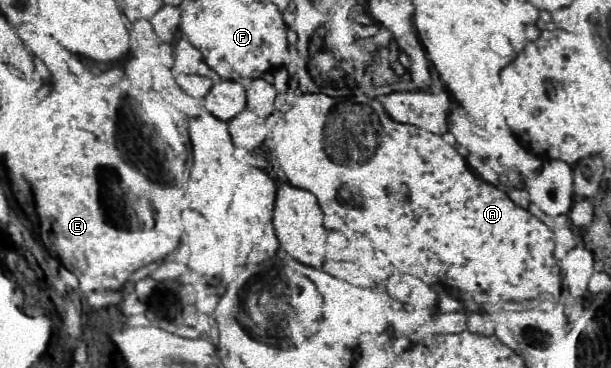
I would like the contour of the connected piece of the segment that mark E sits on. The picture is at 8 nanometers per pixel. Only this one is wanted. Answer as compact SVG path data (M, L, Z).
M28 23L16 25L16 33L26 41L28 51L52 71L52 89L46 105L50 103L52 107L54 127L58 131L48 161L30 175L30 183L36 189L38 213L42 221L50 221L56 229L54 243L48 251L68 271L88 273L90 269L100 269L102 275L106 275L106 289L122 289L136 269L166 259L178 247L182 237L180 209L164 205L180 205L190 173L190 159L172 151L158 135L158 129L142 119L138 101L130 95L132 85L120 67L106 69L100 75L74 75L58 57L60 49L54 39L42 41L32 33L32 25Z

